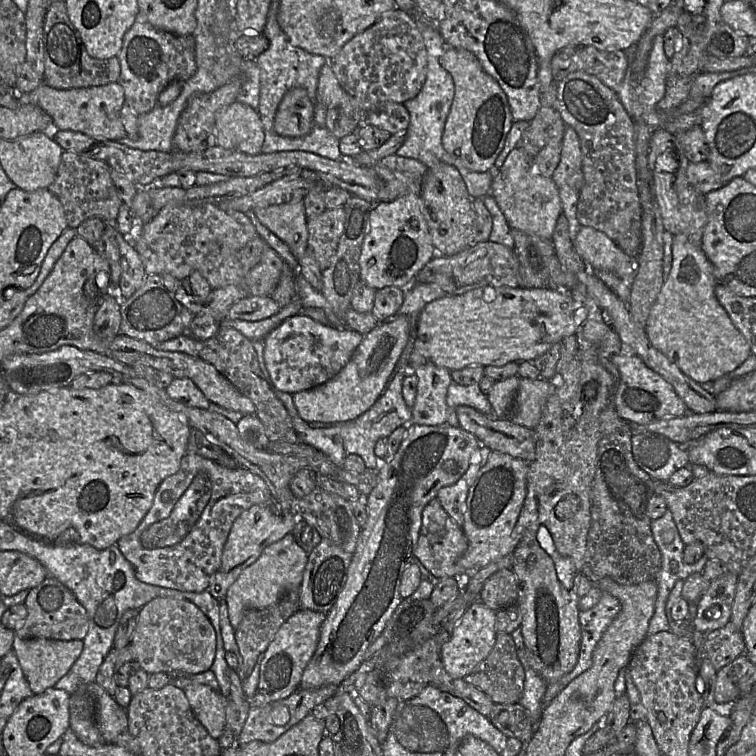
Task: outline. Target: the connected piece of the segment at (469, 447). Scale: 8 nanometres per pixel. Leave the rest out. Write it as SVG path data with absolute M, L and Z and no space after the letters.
M407 422L405 426L407 434L399 449L390 461L381 460L377 485L367 497L363 497L367 507L367 521L361 528L346 582L320 627L317 648L301 677L301 689L329 684L339 686L360 667L367 649L383 633L403 599L400 594L402 575L405 568L413 563L425 506L436 498L442 487L453 485L463 476L481 446L474 435L459 426L427 426L413 422Z

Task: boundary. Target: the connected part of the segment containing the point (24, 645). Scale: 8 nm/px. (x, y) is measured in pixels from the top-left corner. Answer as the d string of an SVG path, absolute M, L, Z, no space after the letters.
M15 635L12 650L14 650L24 676L33 692L40 694L54 685L68 673L79 658L84 647L83 640L49 640L40 638L22 639Z

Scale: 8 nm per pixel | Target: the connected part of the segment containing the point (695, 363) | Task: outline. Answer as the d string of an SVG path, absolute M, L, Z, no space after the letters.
M685 234L673 236L671 270L665 277L662 289L651 308L645 330L652 346L699 384L728 375L751 354L748 341L733 324L728 313L716 298L717 283L714 267L704 253L701 244L696 244Z

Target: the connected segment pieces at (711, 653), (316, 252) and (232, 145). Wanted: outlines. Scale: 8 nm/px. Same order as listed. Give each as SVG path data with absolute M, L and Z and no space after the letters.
M731 621L720 629L703 633L703 636L706 655L716 671L745 653L741 629L736 628Z
M344 206L325 209L315 217L307 218L308 248L311 249L321 271L334 256L345 221Z
M235 101L219 112L215 125L216 145L249 155L261 153L264 128L257 110Z

